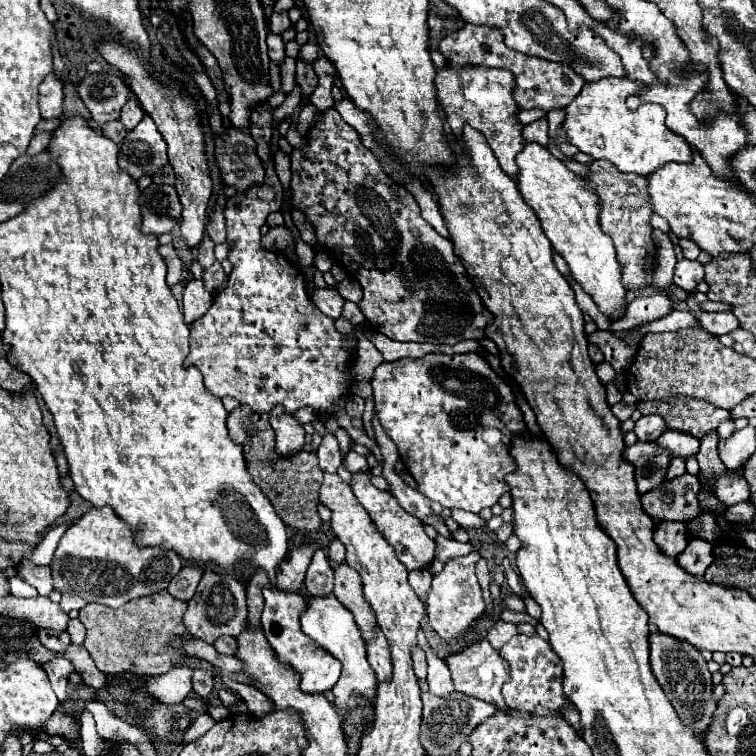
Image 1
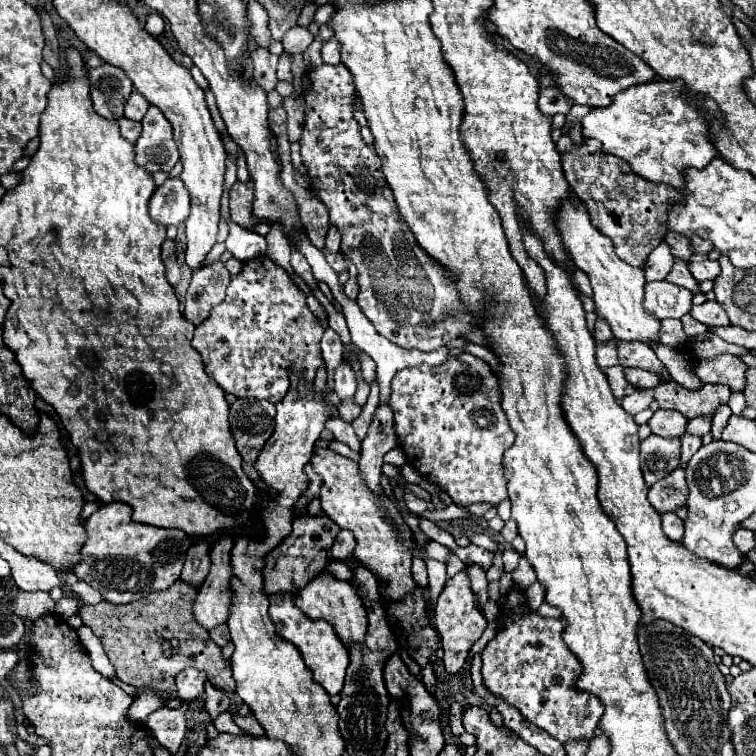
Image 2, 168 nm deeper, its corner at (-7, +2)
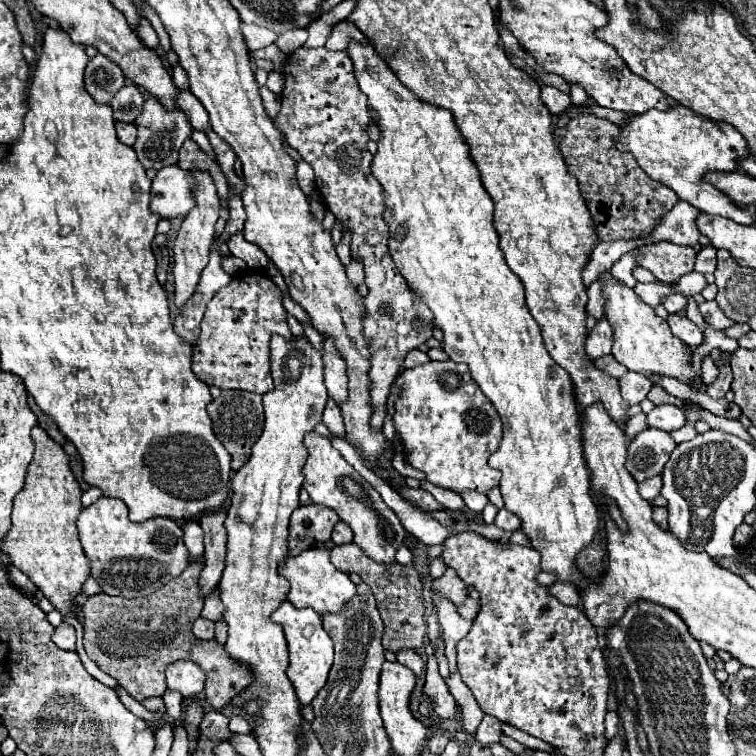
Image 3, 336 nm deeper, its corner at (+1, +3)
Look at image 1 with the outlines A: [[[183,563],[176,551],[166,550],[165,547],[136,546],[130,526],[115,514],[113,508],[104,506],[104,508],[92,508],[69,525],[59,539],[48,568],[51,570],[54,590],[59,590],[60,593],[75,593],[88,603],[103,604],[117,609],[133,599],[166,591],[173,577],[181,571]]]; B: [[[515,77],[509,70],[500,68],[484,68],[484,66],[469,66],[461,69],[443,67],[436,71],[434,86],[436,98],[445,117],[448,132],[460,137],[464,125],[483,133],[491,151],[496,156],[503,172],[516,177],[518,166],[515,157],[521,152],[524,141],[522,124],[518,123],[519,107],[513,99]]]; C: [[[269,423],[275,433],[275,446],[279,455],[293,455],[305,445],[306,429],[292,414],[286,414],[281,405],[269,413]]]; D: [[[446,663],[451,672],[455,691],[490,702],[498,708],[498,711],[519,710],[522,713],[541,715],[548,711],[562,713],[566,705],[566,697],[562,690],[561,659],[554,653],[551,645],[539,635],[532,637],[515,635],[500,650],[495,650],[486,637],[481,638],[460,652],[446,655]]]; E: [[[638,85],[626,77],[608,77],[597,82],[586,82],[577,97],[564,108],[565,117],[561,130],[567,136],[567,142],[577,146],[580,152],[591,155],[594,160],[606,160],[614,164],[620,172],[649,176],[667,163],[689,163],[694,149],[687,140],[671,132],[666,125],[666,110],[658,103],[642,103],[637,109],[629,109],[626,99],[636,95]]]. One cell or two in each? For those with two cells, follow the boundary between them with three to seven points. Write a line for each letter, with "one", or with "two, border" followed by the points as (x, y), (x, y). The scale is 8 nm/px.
A: one
B: one
C: one
D: two, border (500, 650), (509, 667), (509, 677), (502, 684), (501, 692), (510, 709)
E: one

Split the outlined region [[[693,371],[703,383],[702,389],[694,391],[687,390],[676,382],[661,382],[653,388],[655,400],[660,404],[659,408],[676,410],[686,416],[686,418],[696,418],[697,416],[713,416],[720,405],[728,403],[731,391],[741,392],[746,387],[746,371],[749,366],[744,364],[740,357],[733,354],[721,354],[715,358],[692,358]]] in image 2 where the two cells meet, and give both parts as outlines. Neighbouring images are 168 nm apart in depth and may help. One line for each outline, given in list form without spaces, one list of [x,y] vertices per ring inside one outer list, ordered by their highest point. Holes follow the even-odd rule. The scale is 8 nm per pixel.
[[[721,354],[715,358],[692,358],[693,371],[703,383],[724,384],[731,391],[741,392],[746,387],[746,371],[749,366],[733,354]]]
[[[669,381],[658,384],[653,392],[659,408],[676,410],[691,419],[697,416],[712,417],[720,405],[728,403],[731,388],[717,383],[692,391]]]

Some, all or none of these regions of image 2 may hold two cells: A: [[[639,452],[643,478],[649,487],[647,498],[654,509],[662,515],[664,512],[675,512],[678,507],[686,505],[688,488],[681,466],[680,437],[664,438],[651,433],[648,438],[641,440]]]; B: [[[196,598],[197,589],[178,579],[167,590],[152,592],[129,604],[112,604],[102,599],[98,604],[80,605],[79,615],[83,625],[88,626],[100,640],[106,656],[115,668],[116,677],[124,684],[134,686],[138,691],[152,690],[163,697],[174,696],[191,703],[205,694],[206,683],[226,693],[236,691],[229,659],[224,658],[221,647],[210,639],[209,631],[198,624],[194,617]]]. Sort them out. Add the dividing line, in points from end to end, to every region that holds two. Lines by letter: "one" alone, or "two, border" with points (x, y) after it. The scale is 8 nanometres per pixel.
A: two, border (680, 466), (675, 467), (649, 487)
B: two, border (209, 682), (206, 674), (201, 669), (190, 666), (184, 667), (174, 677), (177, 696)

